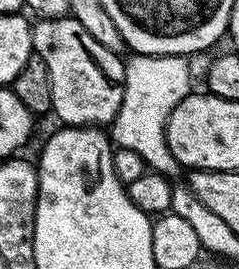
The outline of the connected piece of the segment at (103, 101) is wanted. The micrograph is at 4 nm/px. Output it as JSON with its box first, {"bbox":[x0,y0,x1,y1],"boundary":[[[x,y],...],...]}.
{"bbox":[32,16,125,128],"boundary":[[[72,16],[43,18],[32,23],[33,53],[47,64],[51,76],[52,113],[67,126],[105,128],[123,104],[125,62],[122,55],[103,48]]]}

